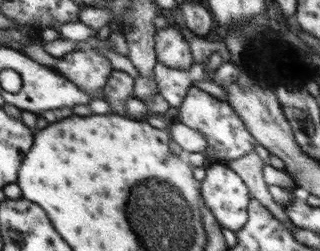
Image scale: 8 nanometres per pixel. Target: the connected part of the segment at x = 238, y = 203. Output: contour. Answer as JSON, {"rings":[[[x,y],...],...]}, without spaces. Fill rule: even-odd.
{"rings":[[[214,162],[207,168],[206,178],[200,182],[200,194],[222,227],[236,233],[246,224],[248,220],[247,208],[252,198],[242,177],[226,163]]]}

